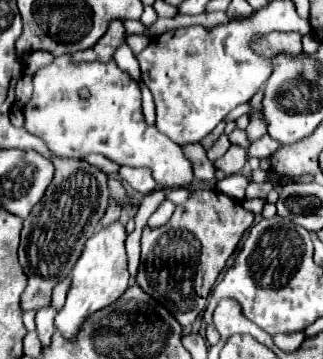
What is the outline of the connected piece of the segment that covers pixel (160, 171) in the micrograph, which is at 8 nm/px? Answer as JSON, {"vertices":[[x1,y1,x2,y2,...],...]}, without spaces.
{"vertices":[[70,55,56,57,50,65,38,69,34,73,34,97,24,107,26,117,26,131,40,137,48,149,56,157,72,157,80,159,88,153,100,153,106,159,114,161,116,165,130,165,130,167,148,167,152,171,154,181,160,189,176,189,176,187,188,187,194,181,192,161,186,159,182,147,162,135,156,127,150,127,144,123,142,109,140,109,140,87,138,83,122,71,116,61,112,63,76,63]]}

